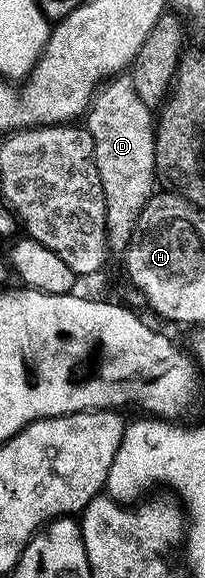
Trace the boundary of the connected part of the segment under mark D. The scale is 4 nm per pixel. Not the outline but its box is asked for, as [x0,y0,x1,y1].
[84,74,156,253]

